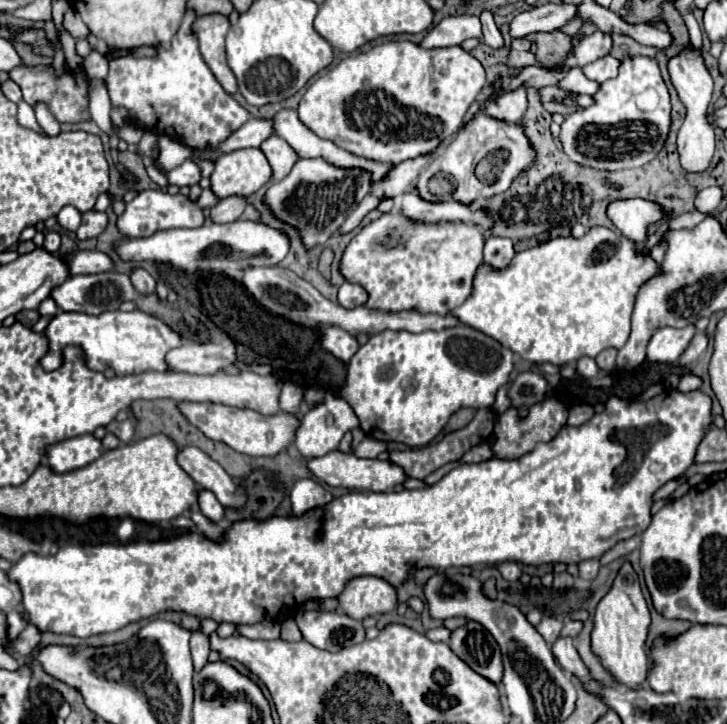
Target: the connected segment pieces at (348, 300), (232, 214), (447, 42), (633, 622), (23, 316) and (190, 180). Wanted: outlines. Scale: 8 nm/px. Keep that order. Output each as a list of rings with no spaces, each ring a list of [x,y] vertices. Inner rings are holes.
[[[342,283],[338,289],[338,305],[344,309],[356,309],[364,305],[368,299],[366,291],[354,283]]]
[[[236,195],[226,197],[216,207],[210,209],[212,221],[214,223],[232,223],[232,221],[236,221],[242,215],[246,205],[248,205],[246,197],[236,197]]]
[[[454,15],[454,17],[444,17],[420,43],[426,49],[432,47],[452,47],[452,45],[462,45],[466,39],[472,37],[482,37],[480,29],[480,19],[474,15]]]
[[[626,561],[614,579],[610,593],[598,603],[592,631],[592,651],[602,659],[602,665],[618,679],[620,685],[638,689],[648,675],[646,639],[650,629],[650,611],[640,589],[640,581],[632,565]]]
[[[24,309],[24,313],[16,313],[16,319],[18,319],[22,325],[32,327],[32,325],[36,325],[36,323],[38,323],[40,313],[38,313],[36,309]]]
[[[186,159],[180,167],[172,169],[166,173],[168,175],[168,181],[170,185],[178,185],[178,187],[184,187],[184,185],[194,185],[201,180],[201,171],[196,163],[192,159]]]

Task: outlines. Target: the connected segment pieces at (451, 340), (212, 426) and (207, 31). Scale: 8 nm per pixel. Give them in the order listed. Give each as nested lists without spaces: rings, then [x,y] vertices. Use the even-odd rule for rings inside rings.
[[[468,325],[448,327],[442,331],[424,331],[424,333],[408,333],[408,331],[380,331],[372,335],[360,349],[356,357],[346,363],[346,381],[334,391],[352,405],[356,417],[360,419],[360,429],[378,441],[398,441],[410,447],[428,445],[446,425],[448,417],[460,407],[490,407],[494,403],[496,391],[508,383],[508,375],[512,371],[512,351],[504,349],[492,337],[484,337],[484,333],[476,333],[476,329],[468,329]],[[386,367],[394,367],[394,375],[384,379],[380,373]]]
[[[178,401],[180,411],[188,421],[198,427],[208,439],[222,441],[228,447],[232,447],[238,453],[246,453],[252,457],[268,457],[276,455],[284,449],[288,449],[294,443],[294,433],[298,427],[298,419],[288,413],[278,415],[260,415],[252,409],[232,409],[228,405],[212,405],[212,403],[190,403],[190,401]]]
[[[204,15],[204,17],[196,19],[192,29],[198,35],[200,53],[206,61],[206,65],[210,67],[214,77],[220,81],[224,91],[234,95],[238,91],[238,83],[236,83],[236,77],[234,77],[232,69],[228,67],[226,55],[224,55],[224,37],[230,29],[228,17],[226,15]]]

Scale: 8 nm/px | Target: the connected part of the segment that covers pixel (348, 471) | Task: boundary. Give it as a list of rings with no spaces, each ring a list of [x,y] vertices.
[[[334,449],[332,453],[326,453],[324,457],[312,457],[312,461],[306,461],[310,473],[324,481],[330,487],[346,487],[346,489],[356,489],[356,491],[392,491],[394,485],[404,483],[406,475],[404,471],[390,463],[390,461],[380,461],[380,459],[362,459],[356,457],[354,453],[344,453],[340,449]]]

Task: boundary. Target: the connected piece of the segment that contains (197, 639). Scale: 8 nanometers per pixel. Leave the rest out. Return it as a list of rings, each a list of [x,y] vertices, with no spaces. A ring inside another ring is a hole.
[[[202,631],[192,633],[190,639],[190,651],[192,651],[192,659],[194,659],[194,669],[200,671],[206,661],[208,661],[208,653],[210,653],[210,645],[208,645],[208,635]]]

